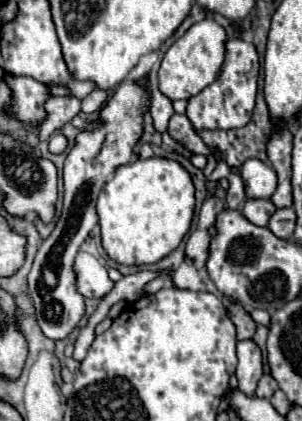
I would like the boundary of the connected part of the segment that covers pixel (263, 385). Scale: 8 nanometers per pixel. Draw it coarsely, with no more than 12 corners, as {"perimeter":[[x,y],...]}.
{"perimeter":[[263,374],[257,386],[257,398],[271,398],[277,382]]}

